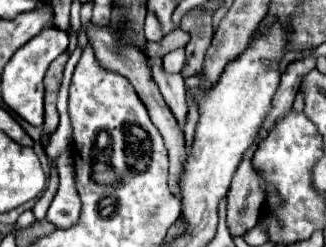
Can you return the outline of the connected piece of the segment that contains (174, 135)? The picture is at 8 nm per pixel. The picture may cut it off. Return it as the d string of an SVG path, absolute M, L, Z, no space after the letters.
M88 28L88 38L94 40L94 52L98 52L98 60L102 60L102 64L106 64L110 70L126 76L130 80L130 84L136 88L138 96L142 104L146 106L150 120L154 122L154 126L160 130L164 142L166 142L166 150L168 150L168 160L170 160L170 172L168 172L168 188L176 198L180 196L180 178L184 174L184 162L186 162L186 146L184 146L184 134L174 118L174 114L170 112L168 104L164 102L162 94L158 92L158 86L154 84L154 78L150 76L150 62L146 60L146 56L142 56L142 52L138 52L136 48L132 48L130 44L122 44L116 36L114 30L106 30L102 28L102 32L94 32L94 28Z

